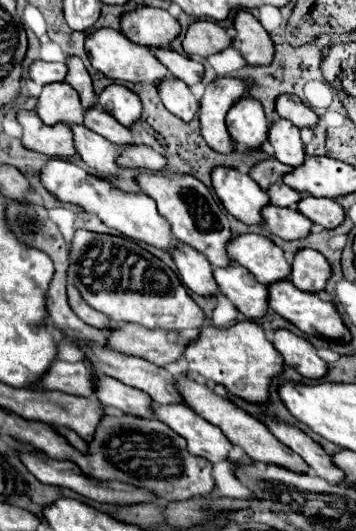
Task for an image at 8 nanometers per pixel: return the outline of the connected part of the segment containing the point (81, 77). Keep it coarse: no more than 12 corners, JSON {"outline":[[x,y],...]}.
{"outline":[[78,57],[68,59],[68,83],[84,109],[98,105],[90,75]]}

